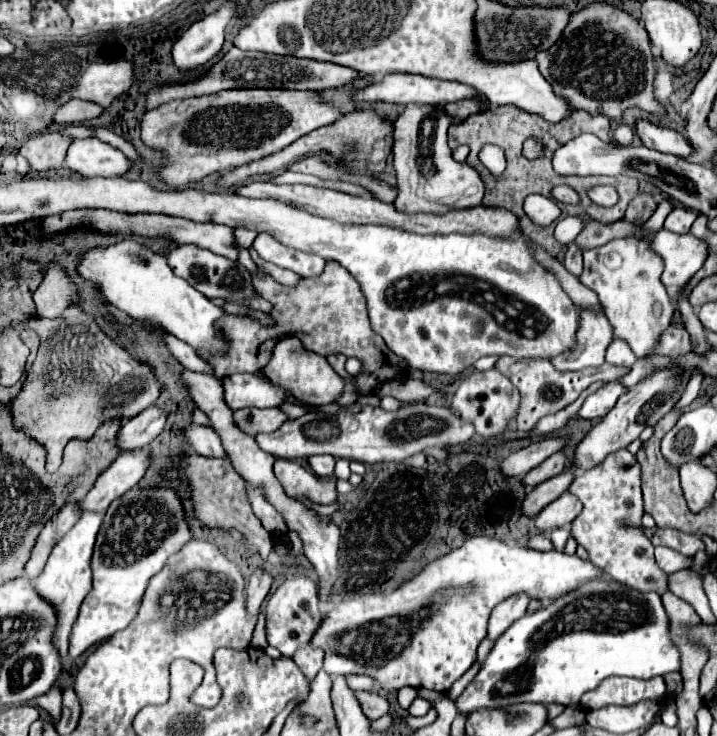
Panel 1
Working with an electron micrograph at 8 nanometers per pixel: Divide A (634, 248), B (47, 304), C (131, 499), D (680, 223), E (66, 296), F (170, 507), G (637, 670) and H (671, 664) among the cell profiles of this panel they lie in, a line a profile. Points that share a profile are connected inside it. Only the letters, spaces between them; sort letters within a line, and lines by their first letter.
A
B E
C F
D
G H

